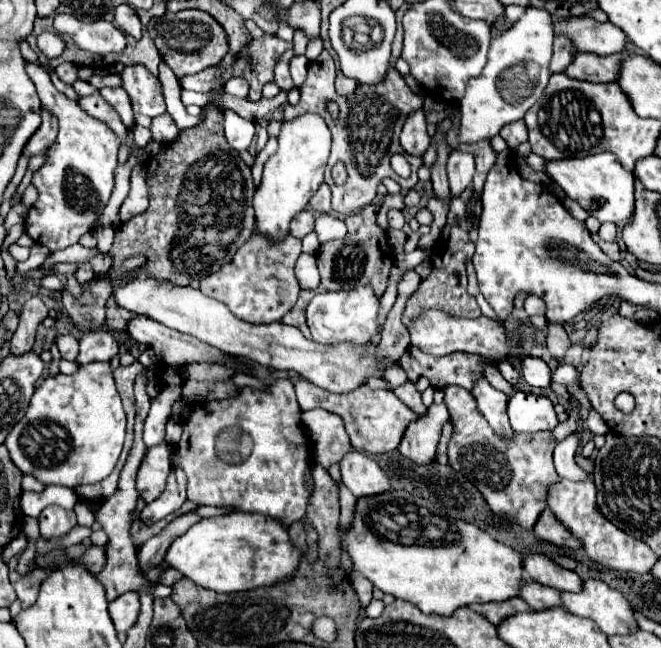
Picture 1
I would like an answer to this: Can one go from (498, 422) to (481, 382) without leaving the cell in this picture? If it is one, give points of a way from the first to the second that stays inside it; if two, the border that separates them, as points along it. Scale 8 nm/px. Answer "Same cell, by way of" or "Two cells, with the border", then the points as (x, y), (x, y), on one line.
Same cell, by way of (491, 402)

